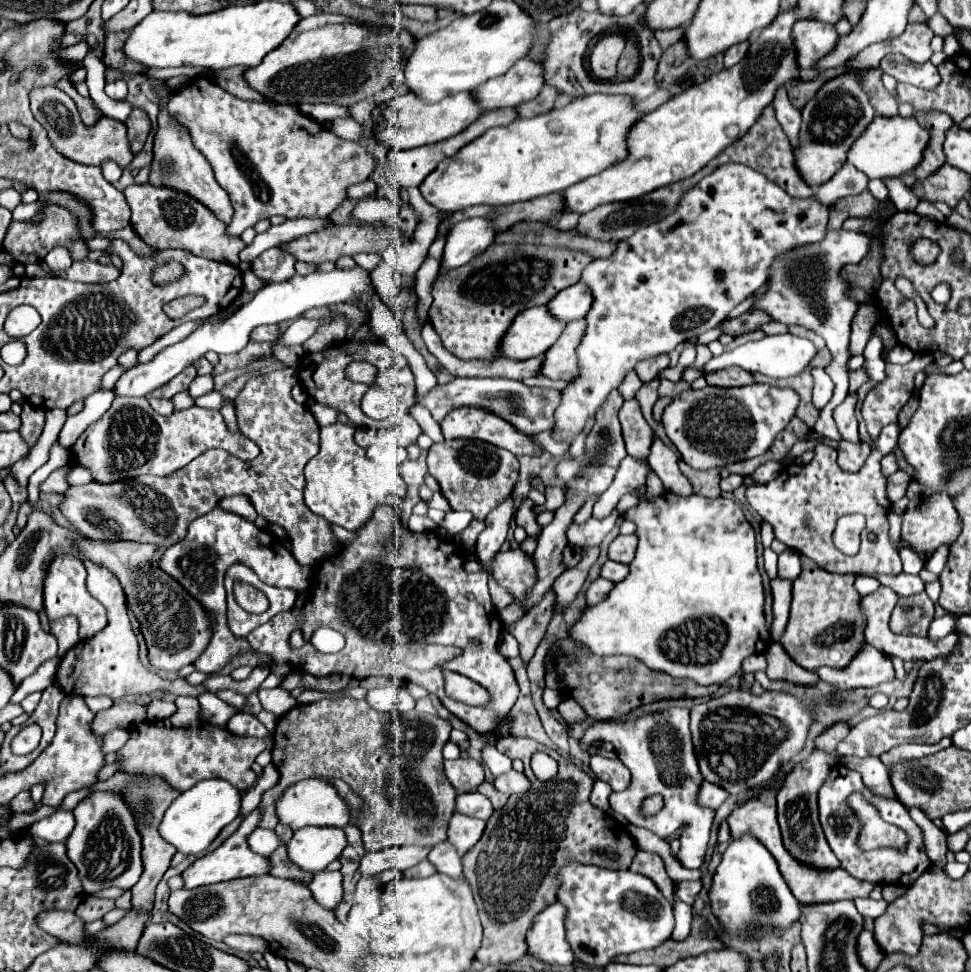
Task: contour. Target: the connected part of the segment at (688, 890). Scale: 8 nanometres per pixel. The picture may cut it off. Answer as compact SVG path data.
M697 880L697 882L679 882L677 896L679 896L683 902L693 904L695 898L697 898L697 894L701 892L701 888L703 888L703 882L701 882L701 880Z

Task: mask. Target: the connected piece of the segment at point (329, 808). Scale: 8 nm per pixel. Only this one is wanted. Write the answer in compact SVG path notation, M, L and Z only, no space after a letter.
M315 778L301 780L299 784L293 784L291 788L287 788L283 798L277 802L277 816L279 816L279 822L291 826L293 830L299 830L303 826L339 826L343 828L345 824L349 824L347 802L339 796L335 786L315 780Z

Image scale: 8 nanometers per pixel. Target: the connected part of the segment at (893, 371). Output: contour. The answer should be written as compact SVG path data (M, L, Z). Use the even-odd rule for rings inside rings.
M917 352L909 364L887 364L887 378L867 394L861 408L867 432L873 440L877 440L883 426L897 422L901 408L913 394L913 376L933 360L931 352Z

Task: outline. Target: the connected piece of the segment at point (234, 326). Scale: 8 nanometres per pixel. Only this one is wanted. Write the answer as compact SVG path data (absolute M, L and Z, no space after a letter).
M361 266L335 268L331 272L321 272L321 274L313 272L313 274L307 274L307 276L293 276L291 280L285 280L285 282L267 284L261 292L257 292L257 296L251 302L247 302L231 318L197 328L183 342L161 350L151 362L139 364L133 370L125 372L117 380L115 390L117 390L119 396L147 396L147 392L167 384L179 372L183 372L187 366L195 364L199 358L203 358L211 350L217 352L217 354L237 354L237 352L241 352L249 344L249 334L251 334L253 328L261 326L261 324L279 324L279 322L285 322L285 320L295 320L305 310L311 310L311 308L317 308L317 306L329 306L331 302L359 302L361 306L365 306L369 310L369 314L373 316L373 338L381 340L381 342L389 344L393 350L401 352L409 360L409 366L413 370L413 376L415 376L415 382L417 382L417 396L423 398L423 396L429 394L429 390L437 384L435 374L427 368L423 356L407 340L397 316L381 302L381 298L375 292L375 286L371 282L369 272Z

